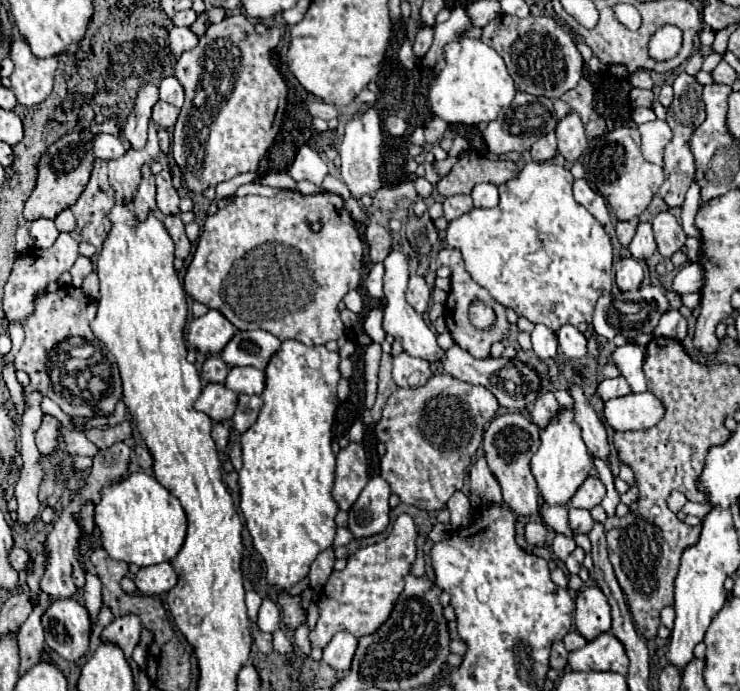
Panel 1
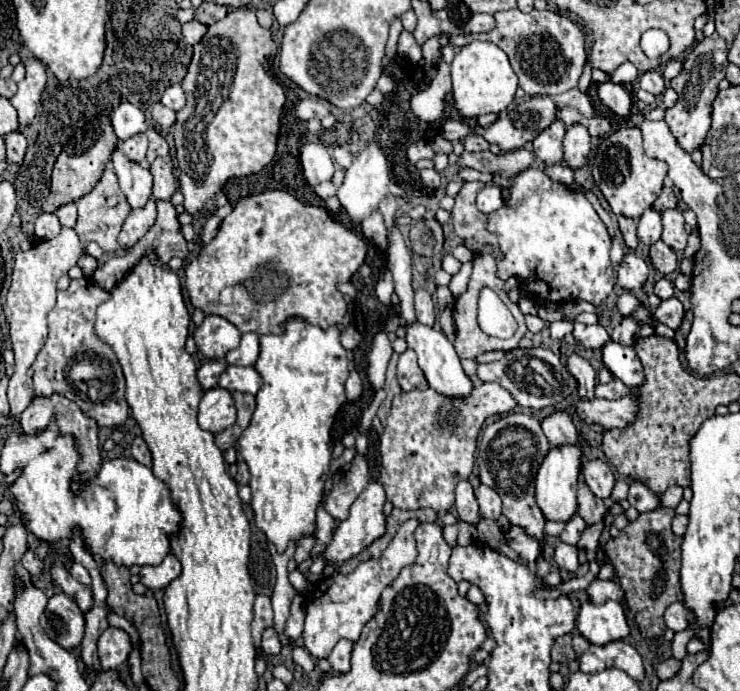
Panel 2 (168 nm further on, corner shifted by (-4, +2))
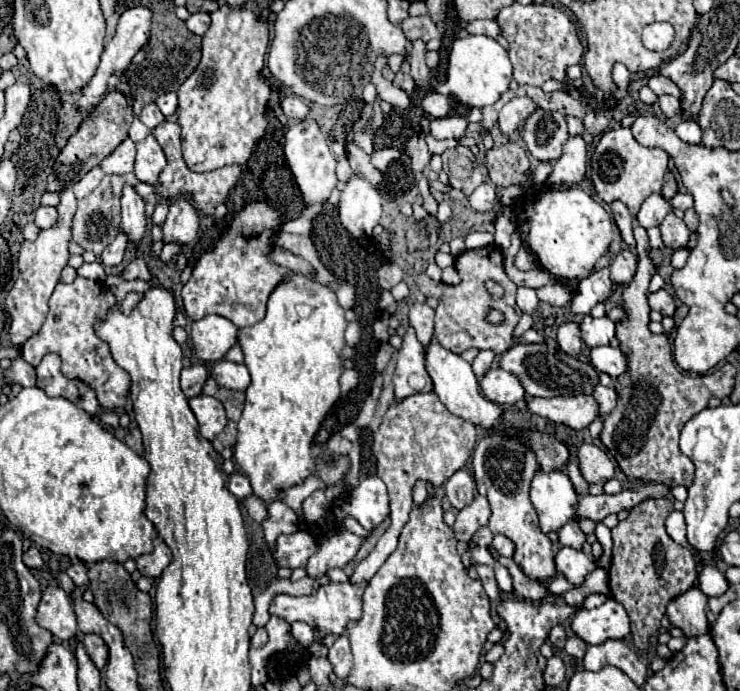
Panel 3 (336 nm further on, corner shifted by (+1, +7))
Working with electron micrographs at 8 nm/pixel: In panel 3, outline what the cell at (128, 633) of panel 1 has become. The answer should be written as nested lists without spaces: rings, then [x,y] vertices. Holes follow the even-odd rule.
[[[85,634],[85,636],[83,636],[83,646],[85,646],[89,658],[93,660],[93,664],[95,664],[97,668],[103,668],[103,666],[107,664],[109,654],[107,654],[105,642],[103,642],[97,634]]]

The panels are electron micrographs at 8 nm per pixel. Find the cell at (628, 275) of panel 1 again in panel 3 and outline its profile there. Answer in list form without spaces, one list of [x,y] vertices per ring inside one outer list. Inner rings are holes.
[[[621,250],[611,266],[611,280],[617,282],[617,284],[629,284],[635,276],[635,270],[637,270],[637,256],[631,252],[631,250]]]

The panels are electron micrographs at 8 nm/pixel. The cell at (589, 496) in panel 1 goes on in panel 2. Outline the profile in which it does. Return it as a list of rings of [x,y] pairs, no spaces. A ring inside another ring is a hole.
[[[600,459],[586,461],[582,473],[584,473],[584,483],[596,497],[600,497],[600,499],[610,497],[612,487],[614,487],[614,473],[604,461],[600,461]]]

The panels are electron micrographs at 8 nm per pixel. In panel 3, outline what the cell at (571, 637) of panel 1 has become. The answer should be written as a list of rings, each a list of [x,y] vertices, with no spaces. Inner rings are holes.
[[[567,638],[567,642],[565,642],[565,652],[569,654],[569,656],[573,656],[575,660],[581,660],[583,656],[585,656],[585,652],[587,652],[587,644],[581,640],[581,638]]]

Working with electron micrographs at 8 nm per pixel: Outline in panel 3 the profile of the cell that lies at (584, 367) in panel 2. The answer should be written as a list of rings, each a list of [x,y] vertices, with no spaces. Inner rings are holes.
[[[563,322],[557,330],[557,342],[563,352],[579,358],[581,352],[581,328],[577,322]]]

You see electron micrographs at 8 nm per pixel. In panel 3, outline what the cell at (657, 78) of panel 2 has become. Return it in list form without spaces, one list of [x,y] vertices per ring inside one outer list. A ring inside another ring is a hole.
[[[655,74],[649,78],[649,84],[647,84],[657,96],[661,94],[671,94],[671,96],[677,96],[677,100],[681,100],[681,90],[677,88],[677,84],[673,84],[673,80],[661,76],[661,74]]]

